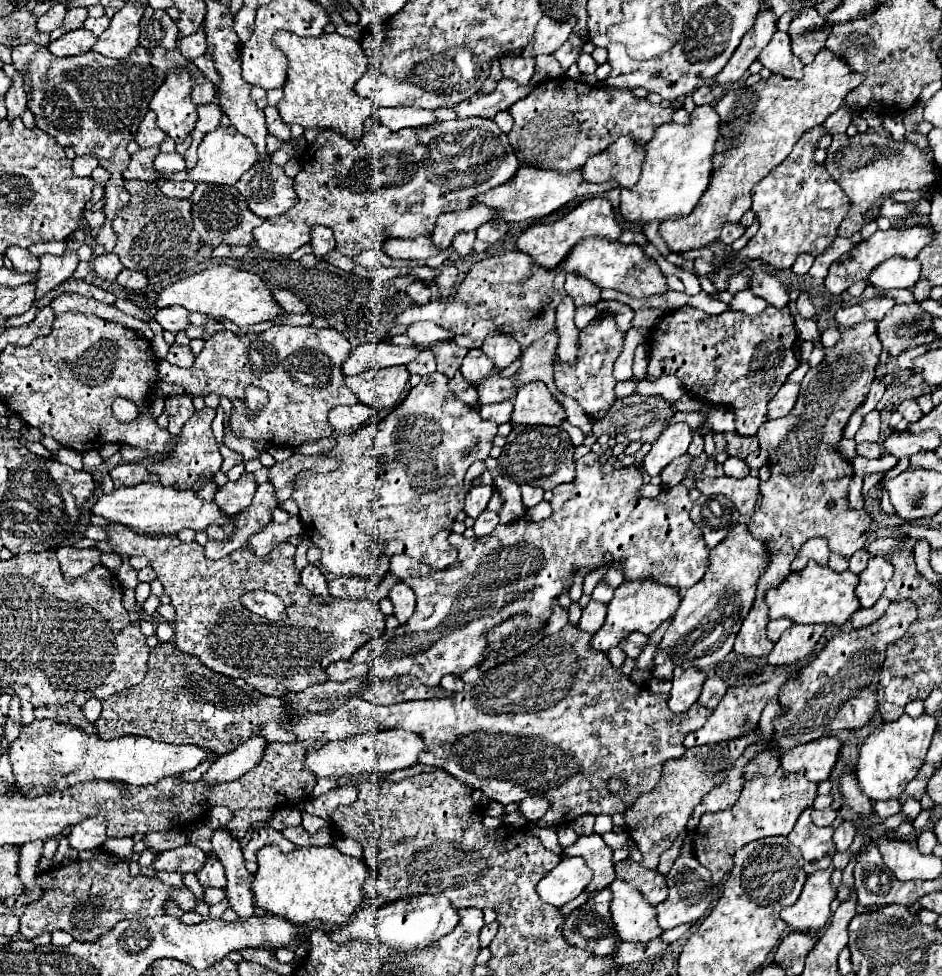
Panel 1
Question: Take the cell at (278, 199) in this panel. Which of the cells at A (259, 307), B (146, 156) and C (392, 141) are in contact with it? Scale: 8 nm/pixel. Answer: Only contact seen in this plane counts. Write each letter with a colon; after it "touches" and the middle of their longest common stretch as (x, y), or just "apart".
A: apart
B: apart
C: touches (288, 209)

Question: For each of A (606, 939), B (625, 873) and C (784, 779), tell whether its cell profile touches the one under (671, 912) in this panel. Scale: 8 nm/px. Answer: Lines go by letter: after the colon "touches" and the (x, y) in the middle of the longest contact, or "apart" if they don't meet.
A: apart
B: touches (667, 891)
C: touches (699, 861)

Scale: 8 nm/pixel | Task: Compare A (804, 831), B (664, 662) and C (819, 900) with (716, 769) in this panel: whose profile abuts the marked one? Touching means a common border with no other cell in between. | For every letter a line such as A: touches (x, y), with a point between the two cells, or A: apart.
A: apart
B: apart
C: apart

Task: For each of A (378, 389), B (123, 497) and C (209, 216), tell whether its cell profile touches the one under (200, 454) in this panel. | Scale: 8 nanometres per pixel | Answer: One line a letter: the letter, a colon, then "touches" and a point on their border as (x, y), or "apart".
A: apart
B: touches (176, 487)
C: apart

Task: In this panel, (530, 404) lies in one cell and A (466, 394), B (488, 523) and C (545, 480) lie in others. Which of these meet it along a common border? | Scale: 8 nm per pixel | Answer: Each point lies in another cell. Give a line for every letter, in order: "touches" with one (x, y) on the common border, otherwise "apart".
A: apart
B: apart
C: touches (535, 424)

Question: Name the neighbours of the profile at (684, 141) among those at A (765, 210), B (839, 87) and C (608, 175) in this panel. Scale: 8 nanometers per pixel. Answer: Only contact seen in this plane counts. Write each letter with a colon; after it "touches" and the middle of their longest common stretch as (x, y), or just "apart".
A: apart
B: touches (711, 172)
C: touches (640, 171)

